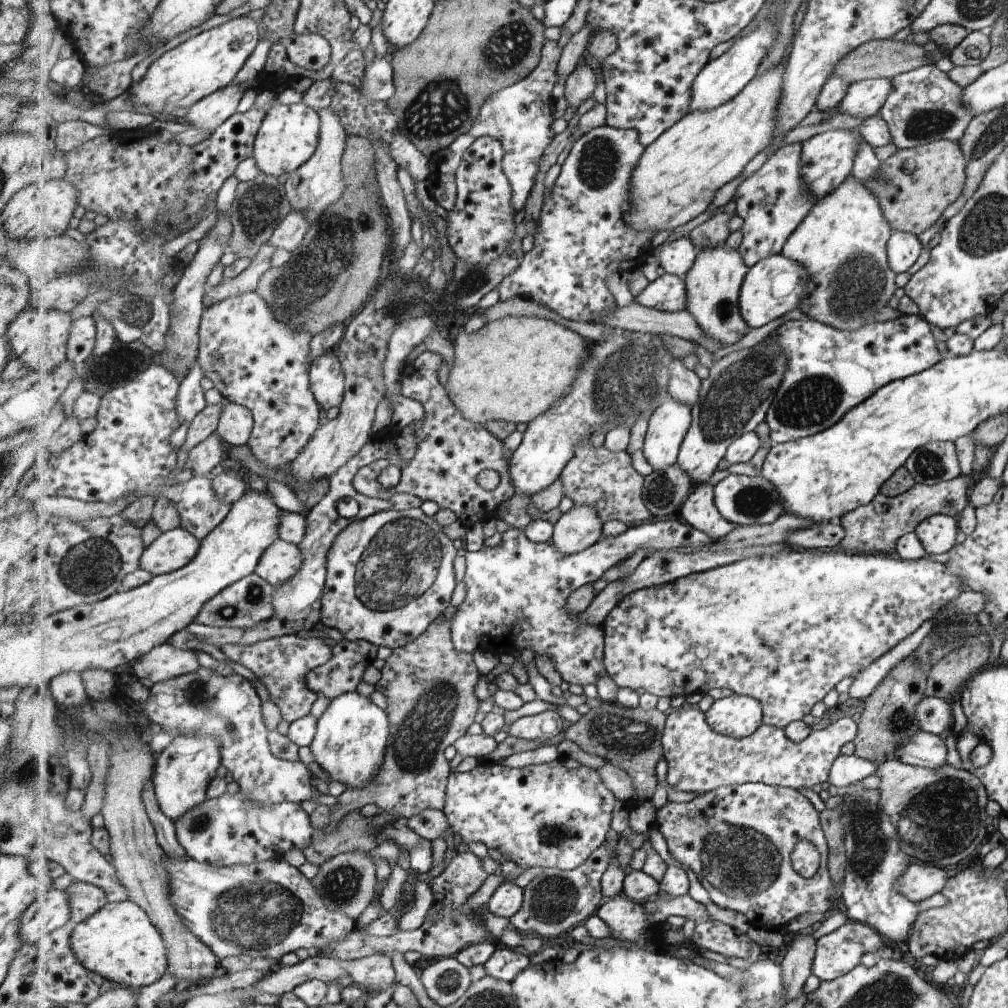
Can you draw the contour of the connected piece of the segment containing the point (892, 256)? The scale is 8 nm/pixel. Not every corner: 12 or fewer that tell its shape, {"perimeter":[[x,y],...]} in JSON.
{"perimeter":[[893,232],[887,240],[888,267],[905,272],[919,256],[915,235]]}

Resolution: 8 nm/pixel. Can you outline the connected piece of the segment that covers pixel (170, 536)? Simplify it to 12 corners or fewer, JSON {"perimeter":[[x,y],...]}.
{"perimeter":[[183,526],[146,548],[140,568],[155,577],[196,558],[201,541]]}

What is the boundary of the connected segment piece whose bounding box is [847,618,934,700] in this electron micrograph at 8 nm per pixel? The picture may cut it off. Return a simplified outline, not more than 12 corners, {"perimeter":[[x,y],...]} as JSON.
{"perimeter":[[933,618],[877,658],[848,687],[848,697],[868,697],[889,670],[914,652]]}

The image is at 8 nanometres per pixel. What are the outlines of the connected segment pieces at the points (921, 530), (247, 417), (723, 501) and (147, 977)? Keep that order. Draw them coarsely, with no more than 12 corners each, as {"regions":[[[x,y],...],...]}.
{"regions":[[[934,514],[914,528],[926,554],[955,544],[957,522]],[[225,402],[217,434],[247,445],[254,429],[250,408]],[[729,474],[714,486],[721,514],[737,526],[785,513],[761,474]],[[131,900],[76,925],[91,973],[133,990],[168,972],[167,942]]]}

